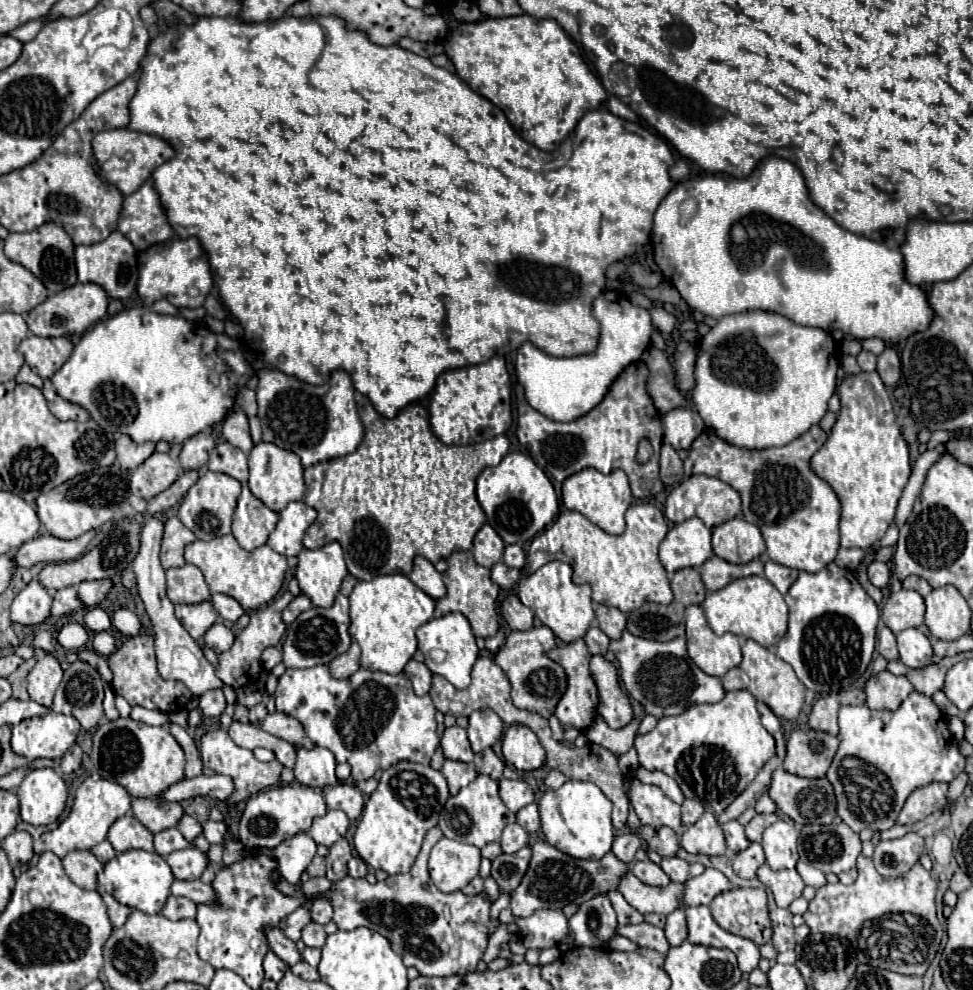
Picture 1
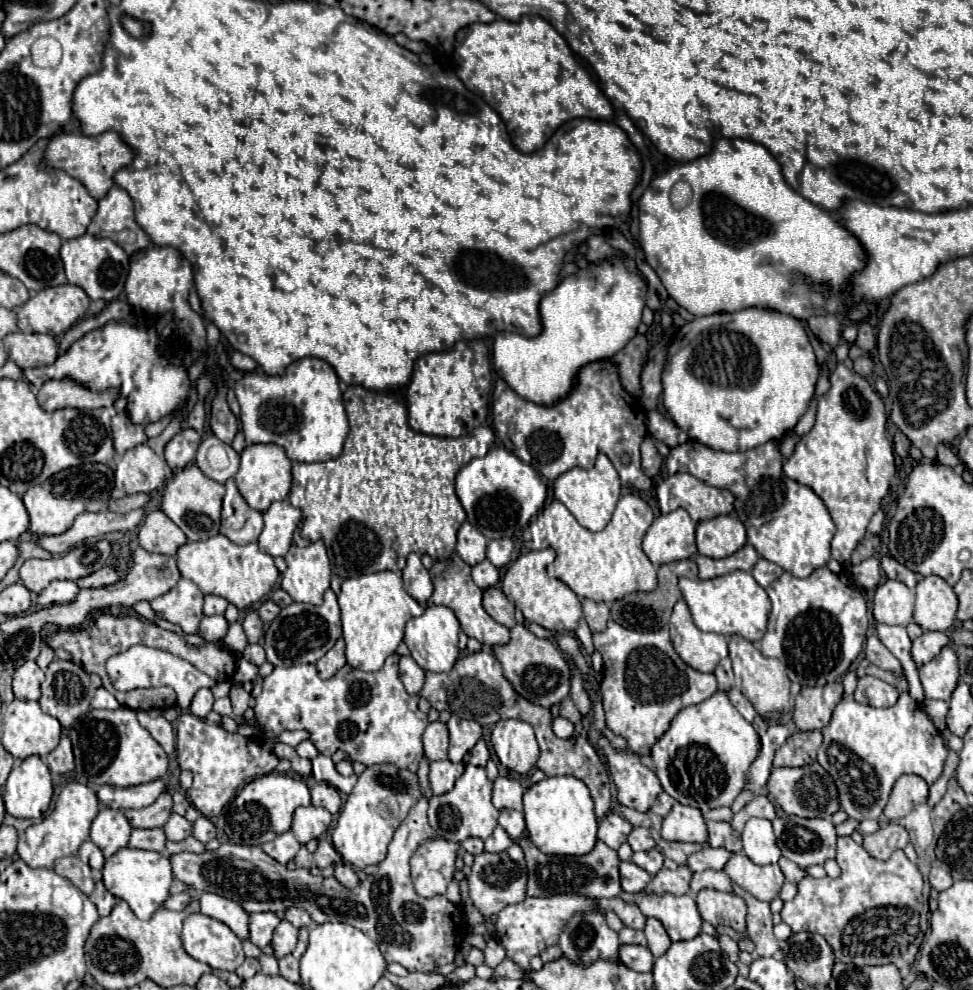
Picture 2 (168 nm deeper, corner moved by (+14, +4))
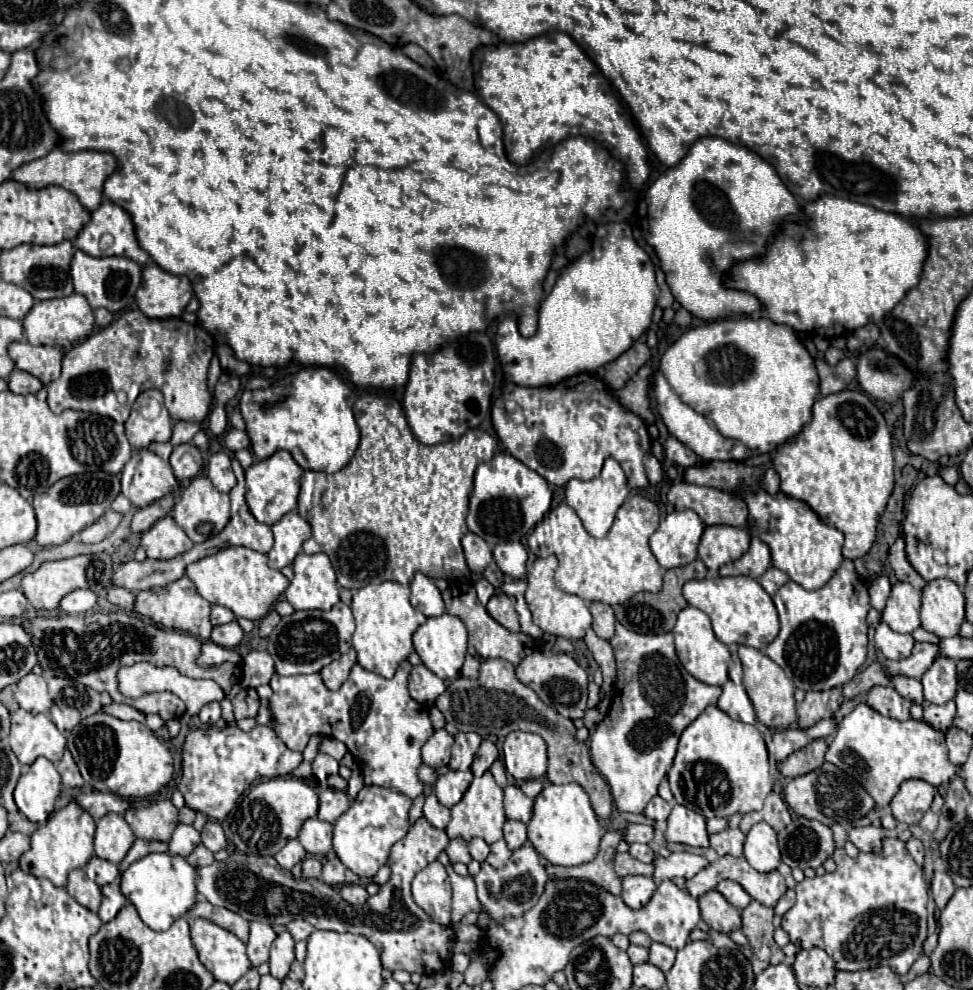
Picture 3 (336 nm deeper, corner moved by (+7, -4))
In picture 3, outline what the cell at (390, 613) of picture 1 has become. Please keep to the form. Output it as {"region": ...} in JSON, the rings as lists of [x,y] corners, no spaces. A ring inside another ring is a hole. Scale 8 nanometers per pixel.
{"region":[[[399,582],[367,584],[353,594],[351,610],[357,622],[353,648],[357,652],[357,664],[383,678],[393,678],[399,662],[413,652],[411,636],[427,620],[419,610],[411,606],[409,594],[409,586],[403,586]]]}

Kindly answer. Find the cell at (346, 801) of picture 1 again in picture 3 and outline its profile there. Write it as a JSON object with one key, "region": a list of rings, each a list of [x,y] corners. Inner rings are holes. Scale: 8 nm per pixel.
{"region":[[[333,788],[319,792],[319,818],[321,820],[331,822],[331,824],[337,822],[339,816],[347,810],[347,806],[349,806],[349,798],[345,792],[333,790]]]}

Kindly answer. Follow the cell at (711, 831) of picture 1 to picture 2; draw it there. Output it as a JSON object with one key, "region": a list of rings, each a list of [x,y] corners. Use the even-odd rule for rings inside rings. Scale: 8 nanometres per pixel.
{"region":[[[676,802],[672,810],[664,816],[660,834],[664,840],[676,842],[704,844],[708,840],[708,828],[702,818],[702,812],[692,806],[684,806],[680,802]]]}

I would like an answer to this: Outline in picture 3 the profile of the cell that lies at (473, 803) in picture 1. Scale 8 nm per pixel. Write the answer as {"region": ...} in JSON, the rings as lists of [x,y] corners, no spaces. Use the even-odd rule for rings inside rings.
{"region":[[[491,772],[483,774],[481,778],[475,778],[463,798],[451,808],[451,820],[447,824],[447,836],[449,838],[463,838],[471,840],[475,836],[483,838],[487,844],[493,844],[503,838],[503,824],[505,824],[505,810],[503,810],[503,790],[493,780]]]}

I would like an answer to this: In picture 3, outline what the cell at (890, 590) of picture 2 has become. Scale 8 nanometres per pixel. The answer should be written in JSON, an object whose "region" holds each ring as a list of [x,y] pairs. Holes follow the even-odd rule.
{"region":[[[897,582],[891,590],[885,610],[881,612],[881,620],[887,622],[895,632],[913,632],[921,624],[919,610],[921,592],[917,592],[911,584]]]}

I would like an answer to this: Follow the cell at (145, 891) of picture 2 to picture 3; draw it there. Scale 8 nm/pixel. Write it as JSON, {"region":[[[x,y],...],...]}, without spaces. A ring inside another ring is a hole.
{"region":[[[147,854],[121,872],[121,894],[133,902],[137,914],[151,930],[163,932],[193,906],[197,894],[195,868],[189,866],[183,856]]]}

